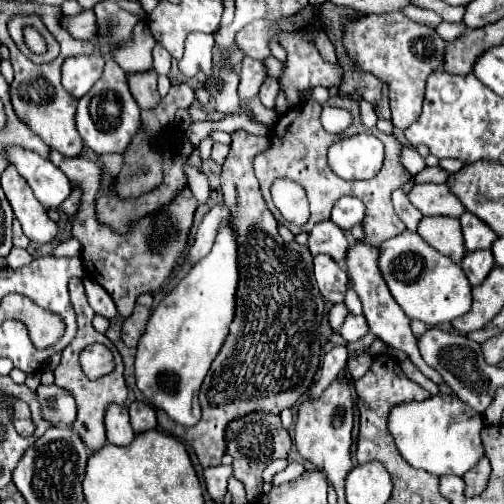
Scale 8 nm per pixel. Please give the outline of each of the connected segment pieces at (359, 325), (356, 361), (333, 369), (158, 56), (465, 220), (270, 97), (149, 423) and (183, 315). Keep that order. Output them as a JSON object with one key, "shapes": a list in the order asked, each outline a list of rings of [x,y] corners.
{"shapes":[[[[349,314],[349,316],[345,318],[341,330],[339,330],[339,334],[341,334],[347,342],[357,342],[357,340],[363,338],[367,332],[369,332],[369,326],[367,326],[363,314],[359,314],[359,316]]],[[[363,354],[359,358],[351,358],[349,360],[349,372],[351,372],[353,380],[361,378],[371,368],[371,362],[373,362],[373,356],[371,354]]],[[[335,346],[333,350],[329,350],[323,356],[323,364],[321,364],[321,376],[315,382],[315,386],[309,390],[309,400],[319,398],[323,394],[323,390],[337,378],[337,374],[341,372],[341,368],[347,362],[347,348],[343,346]]],[[[157,42],[153,48],[153,60],[155,60],[155,72],[157,74],[169,74],[171,66],[171,54]]],[[[465,212],[459,218],[459,222],[461,222],[461,230],[463,230],[463,242],[469,252],[479,250],[479,248],[491,248],[497,234],[489,226],[485,226],[485,222],[481,222],[477,216],[473,216],[469,212]]],[[[267,78],[261,92],[259,92],[259,100],[263,102],[265,108],[275,108],[275,100],[279,94],[279,84],[275,78]]],[[[133,402],[129,406],[129,416],[131,416],[131,426],[135,430],[135,434],[153,430],[157,426],[157,414],[155,408],[145,404],[145,402]]],[[[227,224],[219,230],[213,250],[159,302],[145,334],[139,338],[135,358],[137,388],[149,404],[165,410],[177,424],[193,426],[201,420],[197,394],[235,316],[237,282],[237,244],[233,228]]]]}

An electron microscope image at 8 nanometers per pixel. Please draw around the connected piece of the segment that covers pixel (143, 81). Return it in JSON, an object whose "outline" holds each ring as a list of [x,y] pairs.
{"outline":[[[143,72],[143,74],[129,74],[129,88],[133,98],[143,110],[151,110],[159,104],[161,96],[157,92],[157,74]]]}

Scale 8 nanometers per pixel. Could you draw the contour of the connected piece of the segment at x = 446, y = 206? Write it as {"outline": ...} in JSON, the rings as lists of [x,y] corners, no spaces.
{"outline":[[[415,184],[409,190],[409,200],[423,216],[453,216],[459,218],[465,208],[451,194],[447,184]]]}

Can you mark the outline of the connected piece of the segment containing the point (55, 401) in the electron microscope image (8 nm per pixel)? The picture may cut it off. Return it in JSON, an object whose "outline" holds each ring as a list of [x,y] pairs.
{"outline":[[[55,384],[39,386],[37,398],[41,402],[43,416],[55,426],[71,426],[75,422],[75,400]]]}

